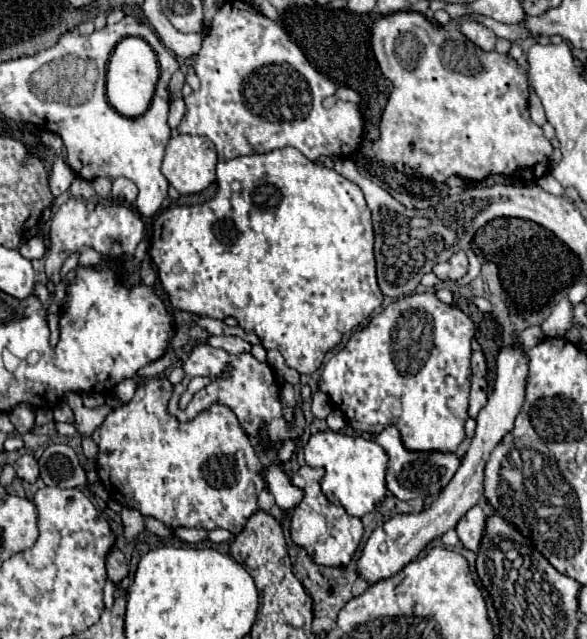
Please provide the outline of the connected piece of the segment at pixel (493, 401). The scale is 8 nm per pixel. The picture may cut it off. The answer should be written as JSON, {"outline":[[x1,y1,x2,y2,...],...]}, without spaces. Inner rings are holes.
{"outline":[[512,343,510,347,500,349,496,359,496,383,494,391,488,397,488,403,480,409,476,417,476,433,470,441,470,447,466,455,462,457,462,463,458,471,454,473,452,481,442,489,438,499,432,503,430,509,420,513,406,513,406,515,394,515,384,525,376,527,370,535,362,557,356,563,356,571,360,577,364,577,370,585,380,583,384,579,394,577,404,565,408,565,412,559,420,555,420,551,432,541,442,537,448,529,454,529,456,523,466,515,468,509,472,509,476,503,480,503,484,493,484,467,490,459,490,453,496,449,496,445,502,441,502,437,514,427,514,419,524,403,524,389,528,379,528,357,524,353,522,343]]}

